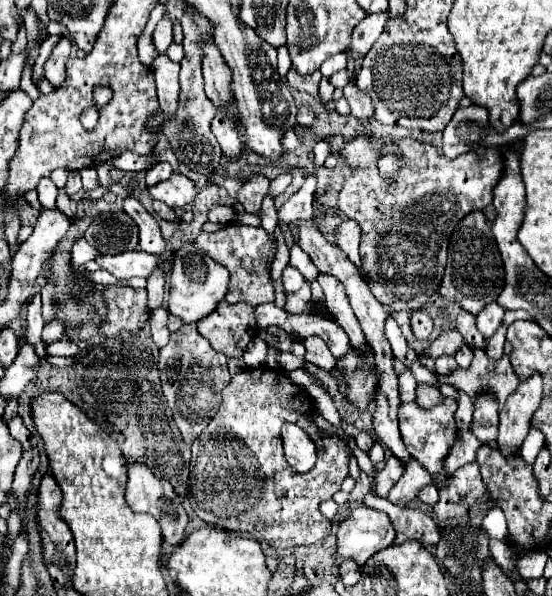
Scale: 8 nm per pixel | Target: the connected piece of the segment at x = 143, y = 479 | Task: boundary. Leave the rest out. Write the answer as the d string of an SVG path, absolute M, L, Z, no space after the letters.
M130 463L128 465L128 487L126 487L126 501L132 511L150 513L162 527L162 537L166 545L178 545L184 539L184 531L188 525L188 515L182 505L182 497L176 493L174 485L168 479L158 479L152 469L144 463Z

